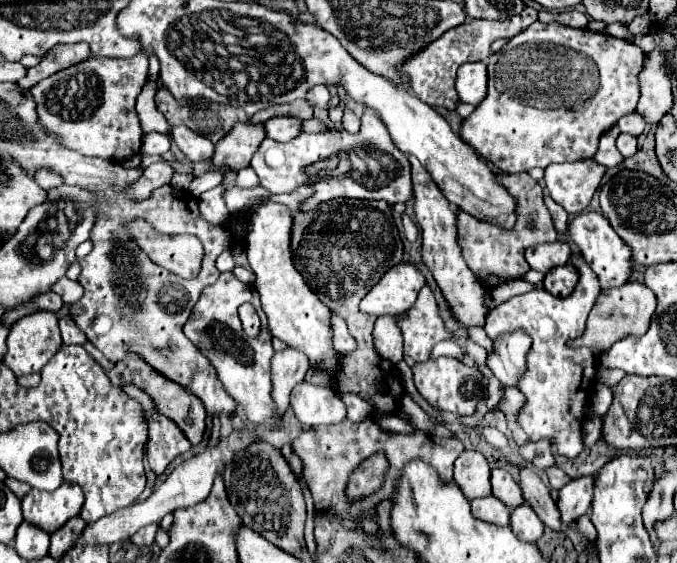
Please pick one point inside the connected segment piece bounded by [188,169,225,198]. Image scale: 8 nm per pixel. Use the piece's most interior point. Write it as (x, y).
(206, 181)

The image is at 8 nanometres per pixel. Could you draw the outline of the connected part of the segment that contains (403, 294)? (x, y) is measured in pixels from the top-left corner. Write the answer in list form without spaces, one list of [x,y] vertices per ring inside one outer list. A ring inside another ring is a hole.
[[[401,261],[391,267],[381,281],[363,297],[361,311],[369,315],[387,315],[393,311],[393,317],[403,315],[417,299],[419,289],[425,285],[423,273],[413,265]]]

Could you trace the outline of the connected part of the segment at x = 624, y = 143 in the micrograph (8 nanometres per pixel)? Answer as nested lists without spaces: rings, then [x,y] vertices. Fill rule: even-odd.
[[[621,133],[617,139],[617,149],[621,151],[623,157],[631,157],[637,151],[637,137],[629,133]]]

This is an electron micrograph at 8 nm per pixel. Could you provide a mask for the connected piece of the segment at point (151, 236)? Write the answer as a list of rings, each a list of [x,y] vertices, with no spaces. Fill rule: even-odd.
[[[141,219],[129,223],[129,231],[151,261],[187,279],[199,275],[203,245],[195,235],[161,235]]]

